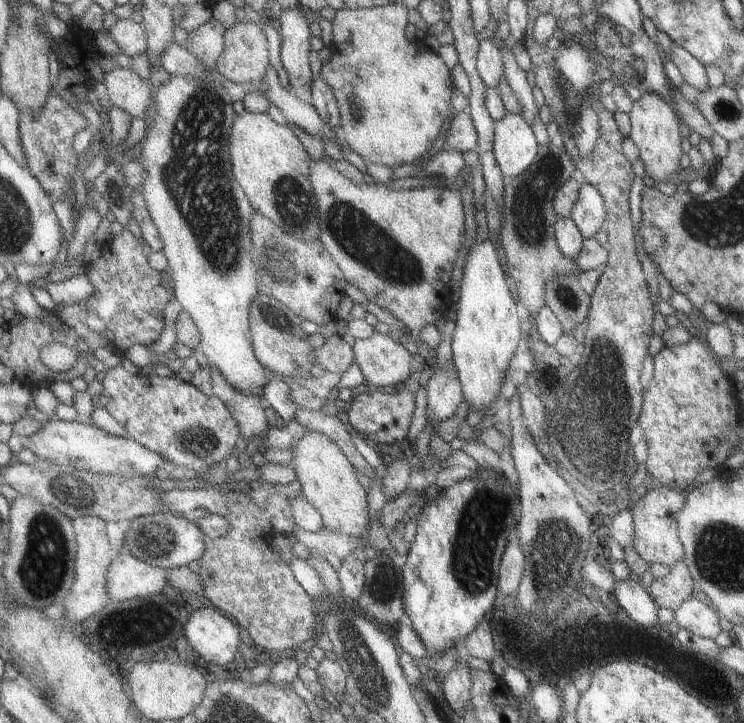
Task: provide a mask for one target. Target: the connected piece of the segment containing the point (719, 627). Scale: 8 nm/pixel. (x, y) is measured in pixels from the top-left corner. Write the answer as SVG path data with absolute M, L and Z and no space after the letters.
M690 597L675 610L675 619L680 629L686 629L703 639L714 639L726 627L712 606Z

